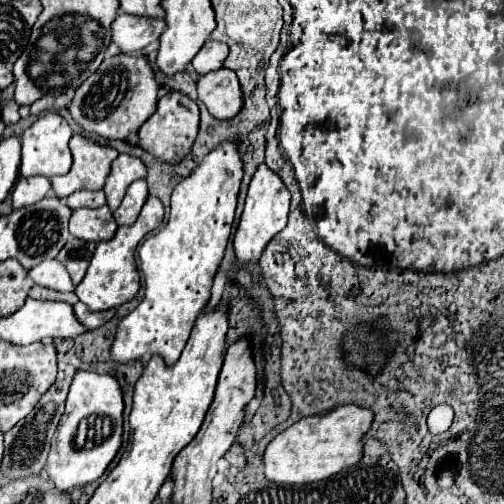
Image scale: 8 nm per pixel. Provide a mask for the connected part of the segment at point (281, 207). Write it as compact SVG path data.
M265 163L257 167L245 199L245 209L239 221L239 229L235 233L235 255L241 263L257 263L267 243L287 225L287 213L289 213L289 201L291 193L283 185L281 177L273 173Z

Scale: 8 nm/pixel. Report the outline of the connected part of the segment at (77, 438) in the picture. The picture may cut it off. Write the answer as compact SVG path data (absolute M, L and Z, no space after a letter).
M77 371L65 413L59 421L51 453L45 465L47 475L61 491L75 491L87 483L99 479L113 457L117 455L123 439L123 395L115 377L99 375L91 371Z

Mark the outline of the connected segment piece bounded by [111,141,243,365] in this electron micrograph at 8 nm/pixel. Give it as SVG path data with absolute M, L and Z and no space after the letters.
M221 141L211 153L207 153L197 167L191 171L189 177L185 177L171 193L171 215L165 225L165 229L159 229L155 235L147 237L145 243L139 247L139 259L141 259L141 271L145 275L145 297L137 305L135 311L131 311L127 317L121 319L117 337L111 349L113 361L129 363L135 359L141 359L145 355L161 355L167 365L175 363L185 347L185 341L189 339L189 333L195 325L197 315L207 305L211 295L211 281L215 271L219 269L219 263L225 253L225 245L231 233L235 207L237 207L237 193L239 185L243 181L243 161L239 155L239 145L235 141Z

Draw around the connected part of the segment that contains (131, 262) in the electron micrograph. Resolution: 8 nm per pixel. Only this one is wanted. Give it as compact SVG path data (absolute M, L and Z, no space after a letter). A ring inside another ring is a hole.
M149 195L141 209L141 215L137 217L137 221L133 225L121 225L117 229L117 233L113 235L113 239L99 241L95 255L89 263L87 275L75 289L79 301L83 301L91 311L113 309L113 307L119 307L119 305L131 301L139 291L139 271L137 271L137 263L135 263L135 249L147 233L155 231L161 225L161 221L163 221L163 205L159 199Z

